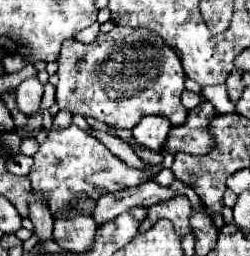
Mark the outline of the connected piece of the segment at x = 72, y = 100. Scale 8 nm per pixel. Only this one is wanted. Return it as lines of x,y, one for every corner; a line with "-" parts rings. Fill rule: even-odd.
112,29
108,35
100,33
90,45
74,39
62,43
58,55
60,81
56,85
58,107
120,129
132,129
144,115
168,117
174,127
184,123
188,111
180,103
180,93
184,91
186,75
180,57
150,29
146,29
146,41
142,45
134,29
132,33

